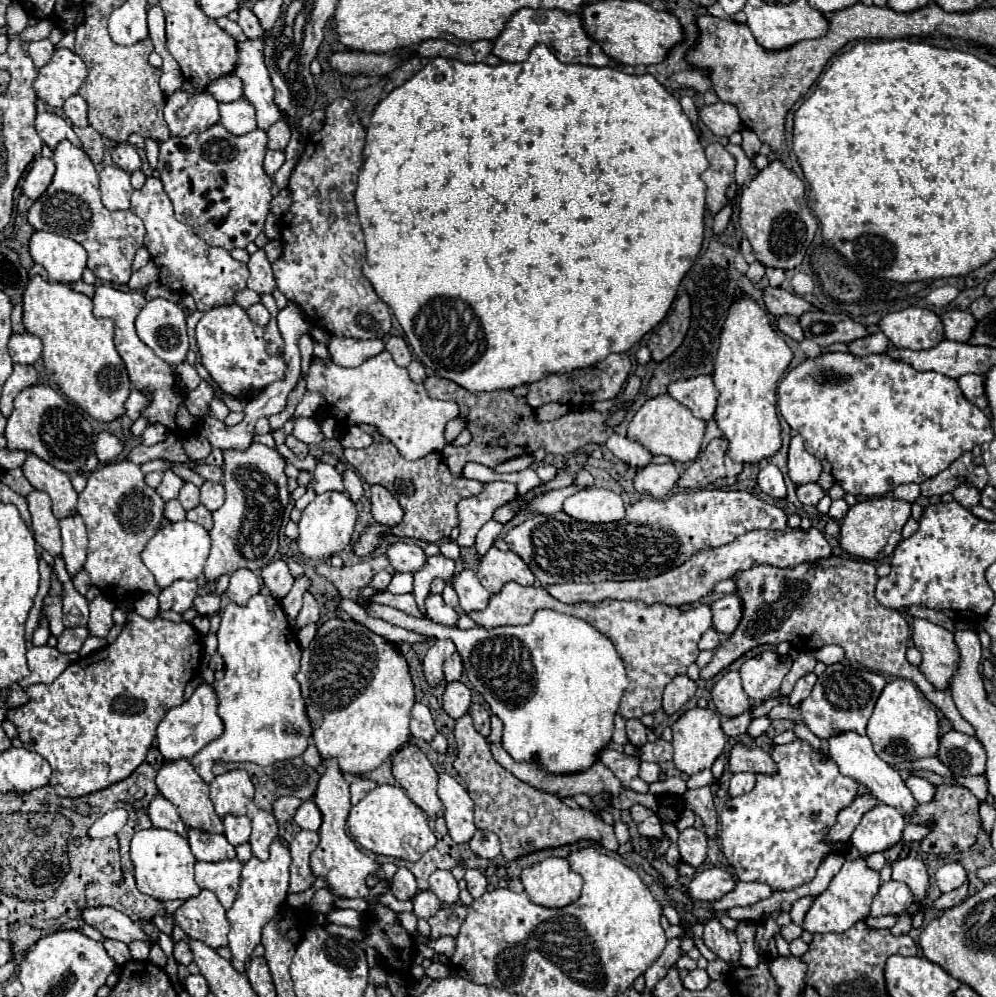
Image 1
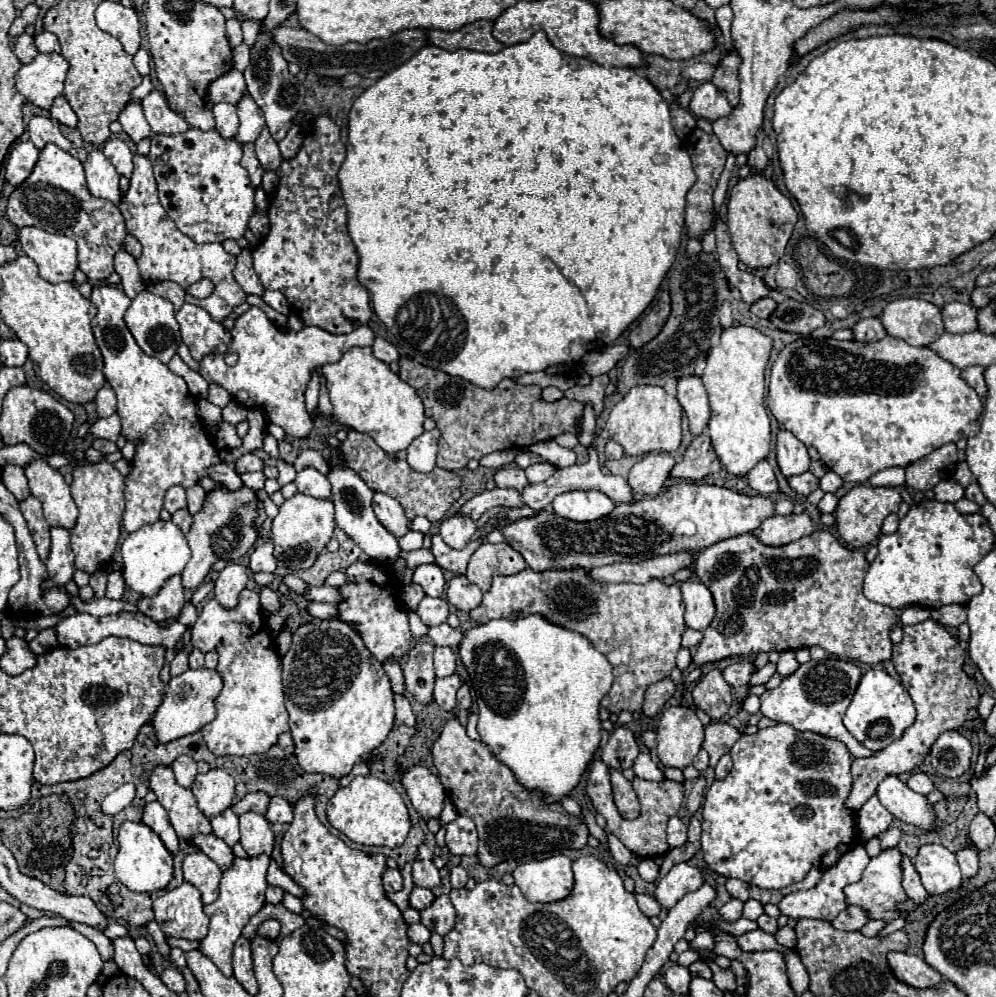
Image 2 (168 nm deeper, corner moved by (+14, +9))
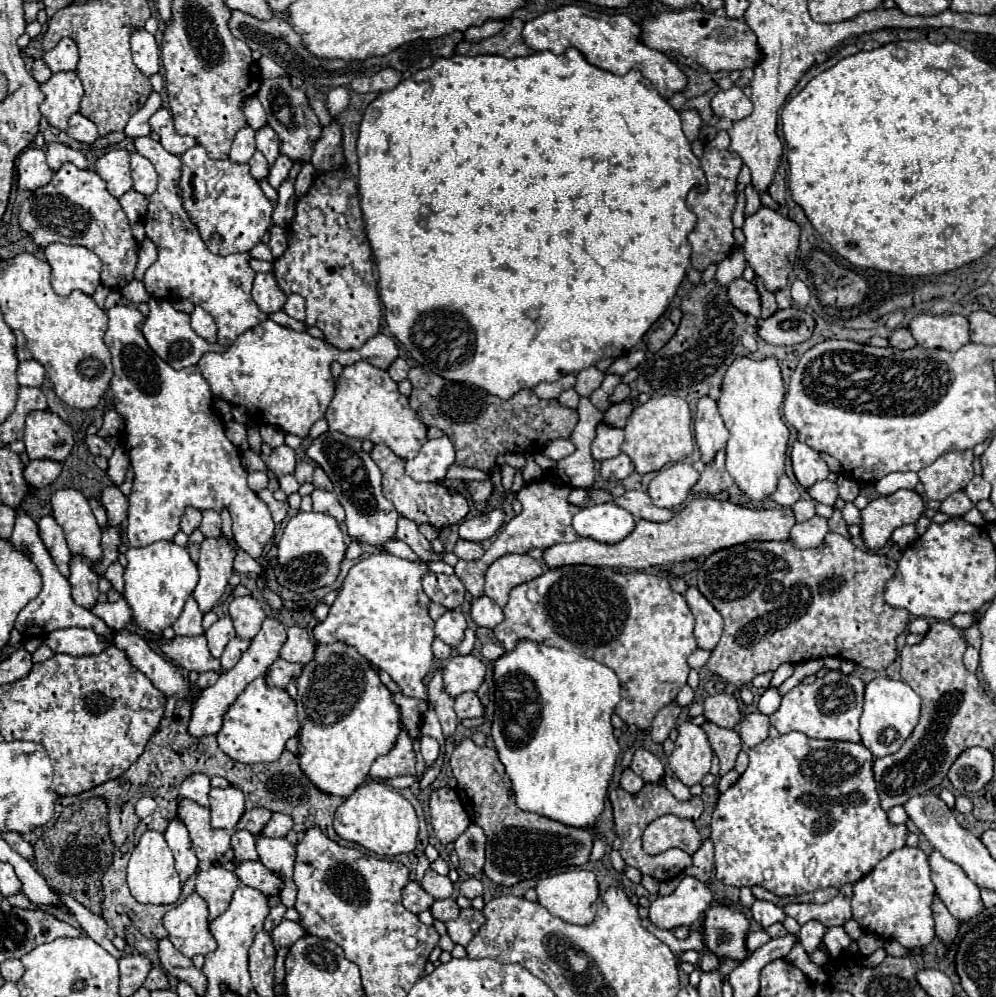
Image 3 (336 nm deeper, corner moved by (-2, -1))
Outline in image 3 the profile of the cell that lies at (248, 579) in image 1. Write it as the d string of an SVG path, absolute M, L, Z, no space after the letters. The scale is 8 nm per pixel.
M242 596L230 602L230 618L234 622L236 636L242 640L252 640L260 632L266 614L254 596Z

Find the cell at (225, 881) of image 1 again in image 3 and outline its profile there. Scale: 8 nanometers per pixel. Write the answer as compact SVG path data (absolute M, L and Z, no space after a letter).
M212 866L200 870L196 876L196 892L206 900L210 916L208 920L218 918L230 904L234 890L238 888L238 878L234 872L224 870L222 866Z

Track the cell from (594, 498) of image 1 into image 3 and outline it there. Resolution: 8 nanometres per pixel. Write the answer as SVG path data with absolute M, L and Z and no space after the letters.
M614 502L588 504L574 518L572 526L582 538L592 538L604 544L616 544L624 540L636 526L634 516Z

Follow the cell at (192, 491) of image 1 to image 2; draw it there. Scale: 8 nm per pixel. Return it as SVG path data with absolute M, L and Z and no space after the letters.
M172 486L168 492L166 492L166 500L164 500L164 508L174 514L176 510L180 508L186 508L186 492L182 486Z

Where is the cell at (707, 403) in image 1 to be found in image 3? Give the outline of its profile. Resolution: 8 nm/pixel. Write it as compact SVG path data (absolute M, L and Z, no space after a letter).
M710 396L698 400L696 420L694 420L694 436L700 448L700 458L704 464L712 462L718 450L726 448L728 430L718 414L718 406Z

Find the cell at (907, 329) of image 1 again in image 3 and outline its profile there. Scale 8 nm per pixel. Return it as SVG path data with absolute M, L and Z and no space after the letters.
M918 314L912 318L908 330L924 348L944 348L954 352L970 342L968 318L960 314Z

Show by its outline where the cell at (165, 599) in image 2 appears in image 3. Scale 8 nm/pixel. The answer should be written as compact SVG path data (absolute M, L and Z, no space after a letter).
M190 596L180 618L174 622L174 632L178 636L200 636L204 634L204 628L202 628L202 612L200 608L196 606L196 600Z

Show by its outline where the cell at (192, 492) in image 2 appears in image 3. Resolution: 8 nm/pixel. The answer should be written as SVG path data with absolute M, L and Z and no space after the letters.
M206 510L204 512L204 520L200 524L200 532L206 538L220 538L222 530L220 530L220 514L214 510Z

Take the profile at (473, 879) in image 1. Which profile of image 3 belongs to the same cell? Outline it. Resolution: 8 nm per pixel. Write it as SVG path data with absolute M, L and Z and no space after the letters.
M468 878L460 884L460 894L466 896L466 898L476 898L476 896L482 896L482 882L476 880L476 878Z

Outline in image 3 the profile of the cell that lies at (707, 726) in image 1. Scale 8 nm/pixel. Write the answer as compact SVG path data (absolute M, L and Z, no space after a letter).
M684 722L678 726L676 750L668 756L668 764L674 770L674 776L686 784L698 784L710 772L712 748L708 746L708 738L700 726L692 722Z

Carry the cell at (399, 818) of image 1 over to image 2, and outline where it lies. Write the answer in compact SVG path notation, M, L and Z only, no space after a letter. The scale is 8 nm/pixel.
M356 776L346 788L340 788L326 808L328 822L356 844L398 848L410 832L410 816L402 796L384 780L374 776Z

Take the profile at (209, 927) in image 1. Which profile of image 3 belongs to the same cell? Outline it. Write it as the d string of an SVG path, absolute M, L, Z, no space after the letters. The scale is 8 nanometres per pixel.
M192 892L182 904L174 906L162 918L162 924L176 950L188 958L196 954L204 956L218 946L208 930L208 904L196 892Z

